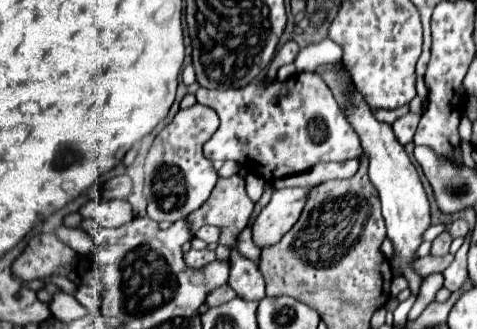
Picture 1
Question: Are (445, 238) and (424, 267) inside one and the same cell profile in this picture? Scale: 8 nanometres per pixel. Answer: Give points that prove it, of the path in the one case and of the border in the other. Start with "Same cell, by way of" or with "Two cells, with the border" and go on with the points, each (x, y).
Two cells, with the border (431, 254), (433, 256), (442, 256), (447, 255), (450, 252)

